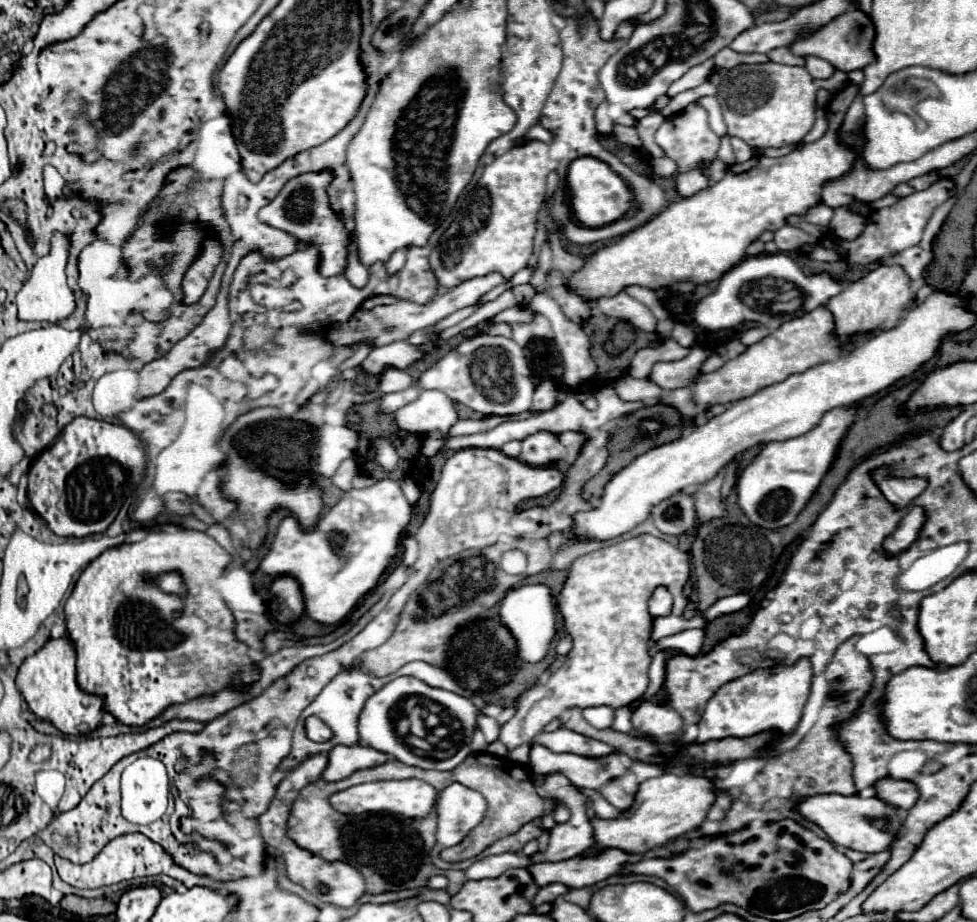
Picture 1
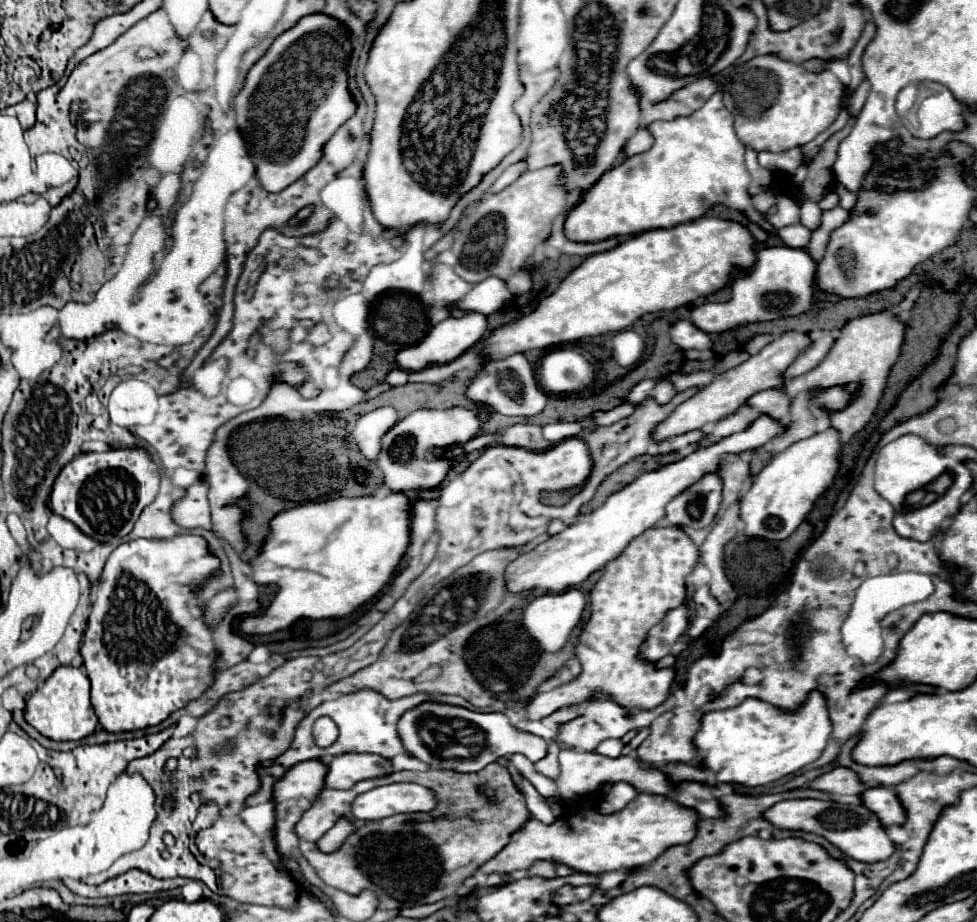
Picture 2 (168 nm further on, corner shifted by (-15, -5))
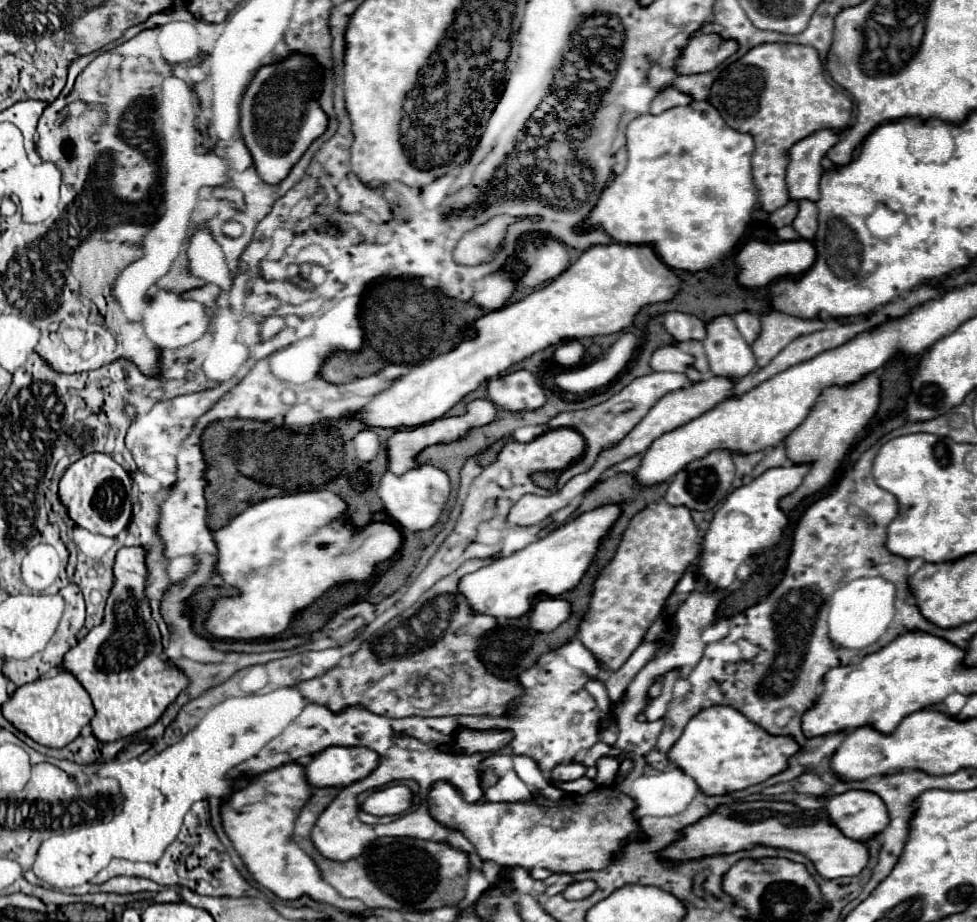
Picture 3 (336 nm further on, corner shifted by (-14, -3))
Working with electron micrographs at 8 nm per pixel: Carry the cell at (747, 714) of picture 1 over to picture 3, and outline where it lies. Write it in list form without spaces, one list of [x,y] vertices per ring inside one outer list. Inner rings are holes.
[[[711,705],[707,709],[701,709],[697,715],[691,717],[687,723],[683,735],[677,739],[677,743],[669,751],[669,761],[677,765],[683,773],[693,777],[693,781],[699,785],[699,789],[705,795],[725,795],[731,791],[739,791],[757,783],[763,783],[771,775],[777,775],[787,769],[789,759],[799,751],[799,745],[793,739],[787,737],[773,737],[767,735],[763,729],[755,727],[749,719],[743,719],[743,713],[727,707],[727,705]]]

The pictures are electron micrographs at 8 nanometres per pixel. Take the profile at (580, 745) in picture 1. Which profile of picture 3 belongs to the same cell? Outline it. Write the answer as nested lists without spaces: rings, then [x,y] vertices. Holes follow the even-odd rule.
[[[561,763],[551,771],[553,781],[575,781],[585,775],[585,767],[581,763]]]

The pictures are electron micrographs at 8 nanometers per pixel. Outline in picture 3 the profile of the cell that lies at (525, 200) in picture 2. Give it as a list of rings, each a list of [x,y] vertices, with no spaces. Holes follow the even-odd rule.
[[[497,215],[483,227],[469,231],[455,247],[455,261],[459,265],[479,265],[487,259],[493,259],[501,239],[505,237],[505,229],[513,223],[515,217],[511,215]]]

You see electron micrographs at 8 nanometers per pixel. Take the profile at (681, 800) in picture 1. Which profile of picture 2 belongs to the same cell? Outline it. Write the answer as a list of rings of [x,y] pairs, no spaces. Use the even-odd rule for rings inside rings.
[[[638,793],[626,809],[614,815],[600,815],[596,811],[596,799],[586,799],[576,813],[564,813],[554,825],[530,819],[512,841],[488,863],[482,865],[482,873],[512,873],[528,869],[538,859],[552,859],[554,863],[566,863],[574,871],[600,875],[606,871],[632,871],[642,865],[650,865],[660,853],[674,845],[688,845],[696,835],[696,821],[700,815],[692,807],[684,807],[664,795]]]

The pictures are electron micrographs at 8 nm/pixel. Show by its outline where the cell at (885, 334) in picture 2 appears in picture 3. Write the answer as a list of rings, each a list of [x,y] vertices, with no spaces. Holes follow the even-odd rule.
[[[871,375],[871,379],[863,379],[863,383],[855,383],[855,387],[831,387],[827,395],[821,393],[819,403],[811,409],[811,415],[783,441],[787,449],[787,457],[791,463],[809,465],[809,473],[805,475],[803,483],[787,497],[781,499],[781,511],[793,511],[807,495],[817,493],[821,487],[829,483],[839,463],[845,459],[849,447],[853,445],[855,437],[863,431],[869,419],[875,415],[879,405],[879,377]]]

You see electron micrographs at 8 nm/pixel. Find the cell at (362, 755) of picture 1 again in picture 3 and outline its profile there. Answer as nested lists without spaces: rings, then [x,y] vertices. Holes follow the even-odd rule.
[[[327,747],[305,765],[313,787],[347,787],[367,777],[379,765],[379,755],[367,747]]]

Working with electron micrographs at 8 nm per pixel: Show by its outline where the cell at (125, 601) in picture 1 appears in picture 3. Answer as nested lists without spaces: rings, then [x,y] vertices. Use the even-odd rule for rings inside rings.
[[[123,547],[119,551],[115,579],[117,583],[109,595],[103,623],[93,627],[61,661],[61,667],[75,675],[93,701],[95,717],[89,725],[99,741],[117,741],[151,727],[183,687],[187,687],[187,679],[179,675],[179,669],[167,665],[163,657],[161,635],[143,597],[147,579],[143,549]]]

